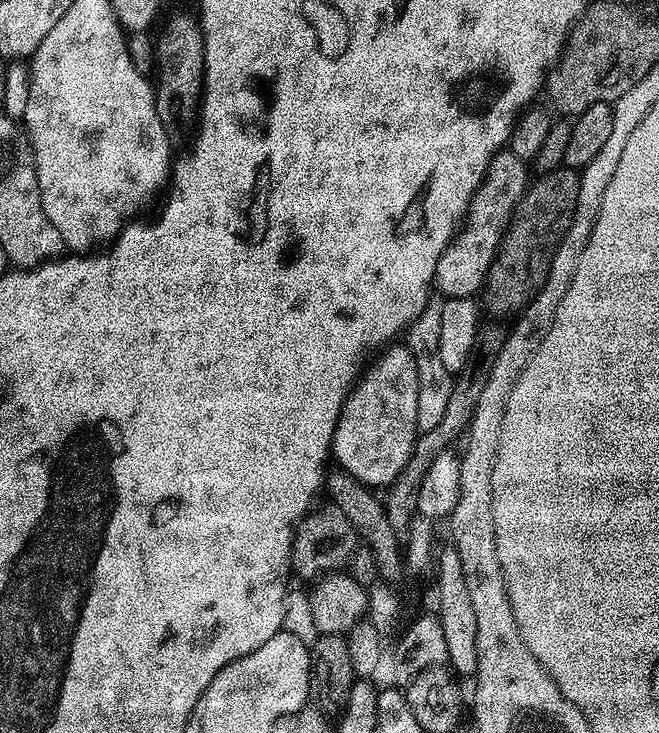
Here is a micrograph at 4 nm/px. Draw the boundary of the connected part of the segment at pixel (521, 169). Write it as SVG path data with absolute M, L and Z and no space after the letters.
M501 150L490 162L488 173L484 181L474 194L468 207L468 215L448 244L448 249L440 255L436 267L434 281L441 297L453 300L454 298L472 298L484 287L484 279L488 276L490 266L496 261L496 252L504 235L508 233L508 226L512 222L512 214L520 205L520 200L530 187L528 180L529 165L518 154L510 150Z

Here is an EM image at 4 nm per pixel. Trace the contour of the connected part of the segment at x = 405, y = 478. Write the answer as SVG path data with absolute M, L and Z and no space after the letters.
M479 332L474 342L472 359L455 377L450 390L450 403L446 405L446 415L442 418L442 422L438 422L438 426L434 426L434 430L426 430L417 435L416 445L410 454L410 462L406 462L406 466L402 466L402 474L398 474L398 478L387 489L386 511L389 516L408 518L416 512L418 490L422 486L422 478L426 478L426 470L430 470L430 462L434 462L434 458L438 454L449 451L453 447L452 443L460 435L463 437L467 433L474 418L474 410L478 406L478 398L486 395L486 391L482 388L484 376L488 376L488 364L492 364L492 356L496 356L496 348L500 348L500 332Z

